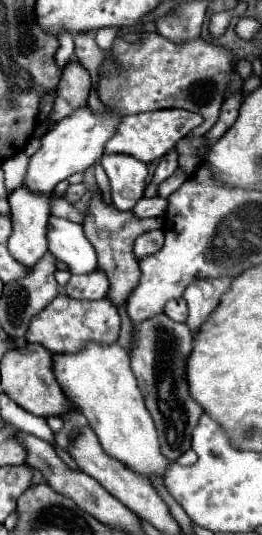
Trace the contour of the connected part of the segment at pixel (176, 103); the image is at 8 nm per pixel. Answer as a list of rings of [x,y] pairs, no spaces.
[[[141,32],[133,42],[117,36],[111,52],[115,60],[123,64],[123,70],[115,72],[111,78],[101,78],[97,94],[103,104],[115,106],[121,116],[153,110],[151,104],[169,104],[169,108],[185,108],[201,114],[201,128],[205,132],[217,122],[221,104],[229,90],[231,74],[235,70],[233,50],[211,44],[201,36],[177,44],[163,38],[159,32]]]

